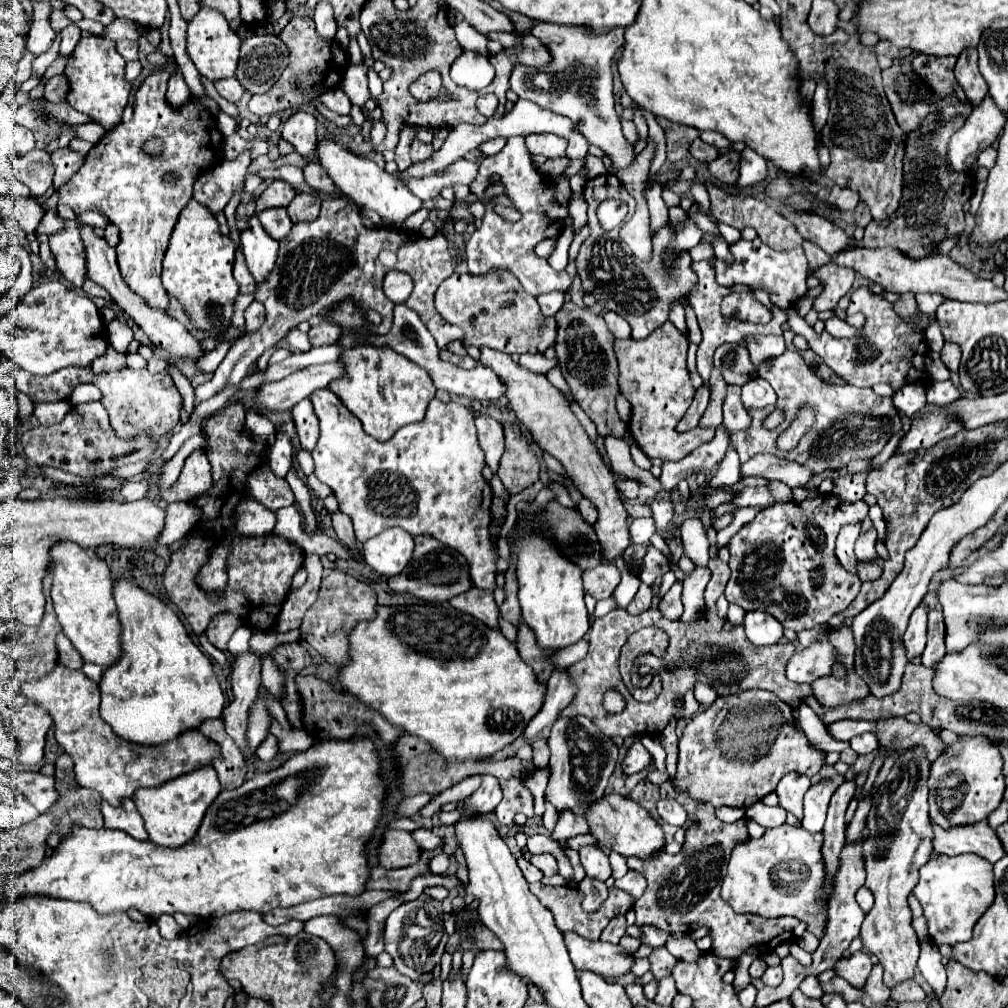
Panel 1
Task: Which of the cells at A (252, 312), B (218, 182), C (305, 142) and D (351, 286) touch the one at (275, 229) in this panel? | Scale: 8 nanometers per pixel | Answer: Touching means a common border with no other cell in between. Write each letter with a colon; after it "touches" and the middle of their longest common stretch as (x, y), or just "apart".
A: apart
B: apart
C: apart
D: touches (288, 233)

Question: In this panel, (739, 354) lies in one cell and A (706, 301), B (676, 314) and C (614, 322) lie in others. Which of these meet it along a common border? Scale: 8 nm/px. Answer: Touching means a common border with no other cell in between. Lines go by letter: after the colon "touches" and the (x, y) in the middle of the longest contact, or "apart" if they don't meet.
A: touches (717, 348)
B: apart
C: apart

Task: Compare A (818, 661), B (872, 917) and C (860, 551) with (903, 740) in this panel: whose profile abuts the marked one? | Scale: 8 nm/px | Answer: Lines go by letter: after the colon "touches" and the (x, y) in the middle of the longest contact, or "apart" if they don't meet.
A: apart
B: touches (923, 751)
C: apart

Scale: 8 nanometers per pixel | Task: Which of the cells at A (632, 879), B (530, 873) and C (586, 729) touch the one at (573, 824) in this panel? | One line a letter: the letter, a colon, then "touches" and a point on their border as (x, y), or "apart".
A: apart
B: apart
C: touches (572, 812)

